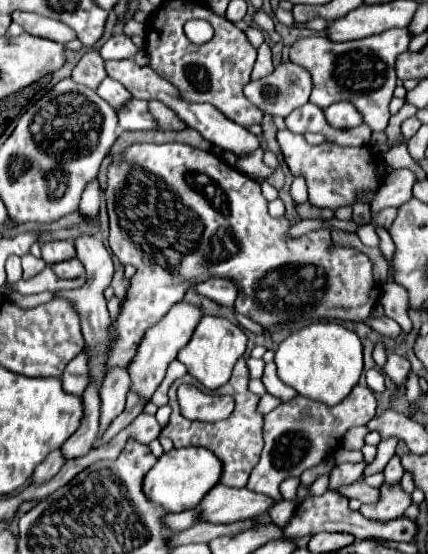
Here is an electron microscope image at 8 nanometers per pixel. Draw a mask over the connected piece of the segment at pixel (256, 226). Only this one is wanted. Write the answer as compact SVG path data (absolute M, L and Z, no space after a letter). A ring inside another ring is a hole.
M166 142L166 144L132 144L128 148L124 148L118 156L114 156L112 164L108 166L108 180L106 180L106 204L108 204L108 218L110 218L110 248L116 254L116 258L120 260L120 264L132 264L136 268L136 274L130 278L126 296L120 304L120 312L118 318L112 320L110 324L110 338L112 338L112 346L106 358L106 372L110 372L112 368L120 366L128 366L132 356L136 354L136 344L140 344L140 336L144 336L144 328L148 328L148 324L156 324L156 320L160 320L160 316L164 316L164 312L168 312L176 302L180 302L186 294L186 290L190 286L196 286L204 280L210 280L214 276L220 278L228 278L238 286L238 298L236 298L236 312L244 314L248 318L252 318L254 322L258 322L264 328L276 326L278 322L286 322L286 320L312 320L312 318L342 318L342 320L354 320L360 322L362 318L366 318L372 308L378 304L380 300L380 284L374 280L372 276L372 262L366 254L360 254L356 248L352 246L334 246L332 236L328 230L316 230L310 232L306 236L300 236L298 240L288 240L286 238L286 230L288 230L288 220L282 218L270 218L268 216L268 202L266 198L260 194L260 184L252 178L248 178L246 174L234 170L232 166L220 162L218 156L214 156L212 152L206 150L198 150L194 146L188 144L178 144L178 142Z

